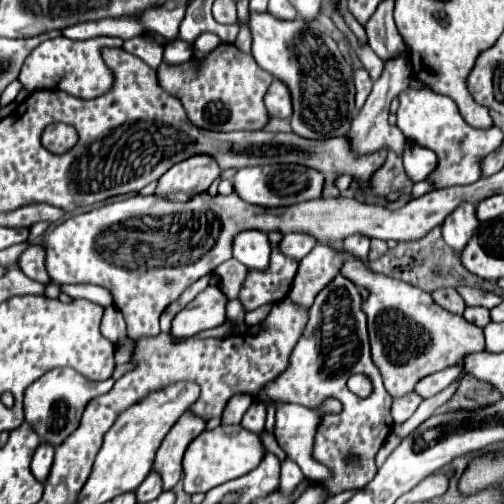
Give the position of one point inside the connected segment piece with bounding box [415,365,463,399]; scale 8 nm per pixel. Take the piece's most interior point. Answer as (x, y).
(432, 384)

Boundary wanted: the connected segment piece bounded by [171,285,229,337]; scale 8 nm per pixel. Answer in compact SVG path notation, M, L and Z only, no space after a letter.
M209 285L203 293L199 293L193 303L199 303L197 307L183 309L173 319L173 331L175 337L193 337L199 331L213 329L221 325L227 317L227 297L221 293L217 285Z

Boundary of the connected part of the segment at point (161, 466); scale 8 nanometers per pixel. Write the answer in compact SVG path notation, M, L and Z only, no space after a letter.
M185 413L179 417L179 421L171 427L167 437L163 439L153 471L159 473L163 479L163 491L169 491L177 485L177 481L183 477L183 453L187 451L189 443L205 429L205 421L199 417L193 417L191 413Z

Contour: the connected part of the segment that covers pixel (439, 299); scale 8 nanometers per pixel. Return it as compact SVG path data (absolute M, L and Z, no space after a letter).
M437 289L433 291L433 301L437 305L441 305L443 309L455 313L455 315L463 315L465 311L465 301L461 301L461 295L455 289Z

